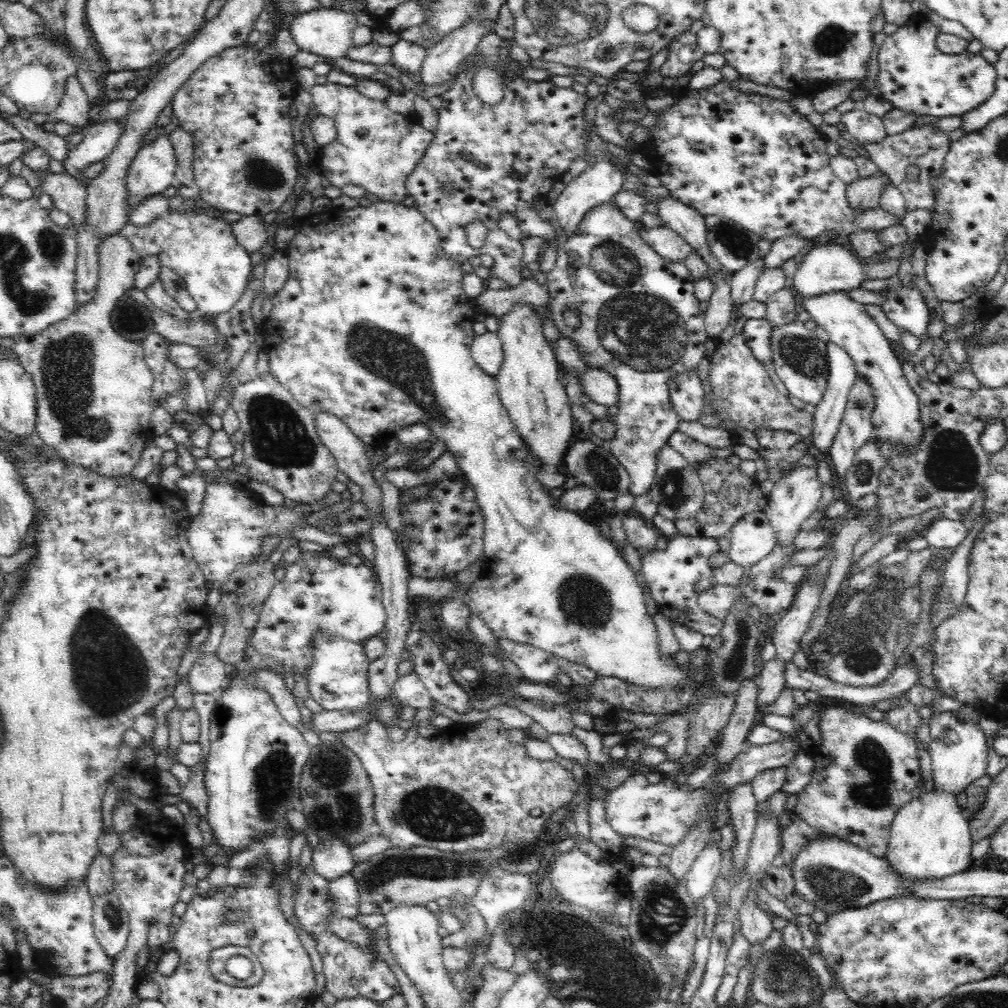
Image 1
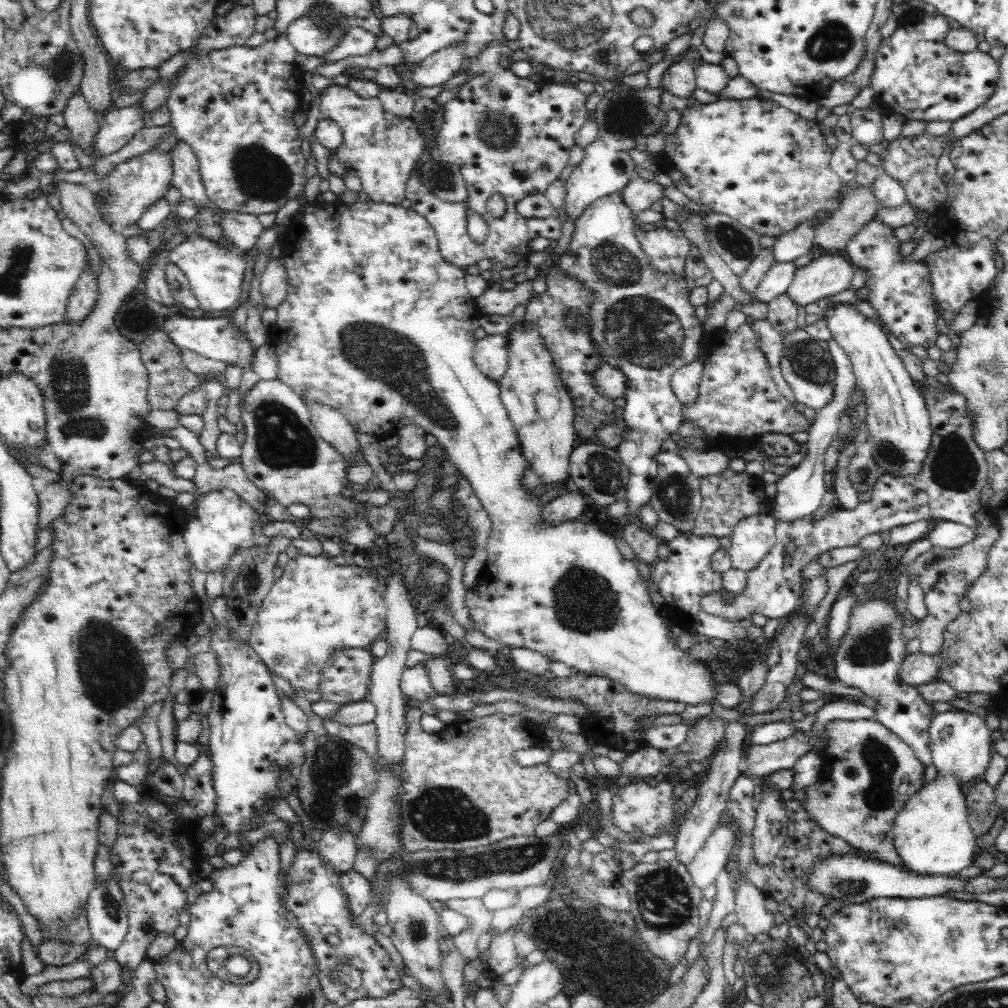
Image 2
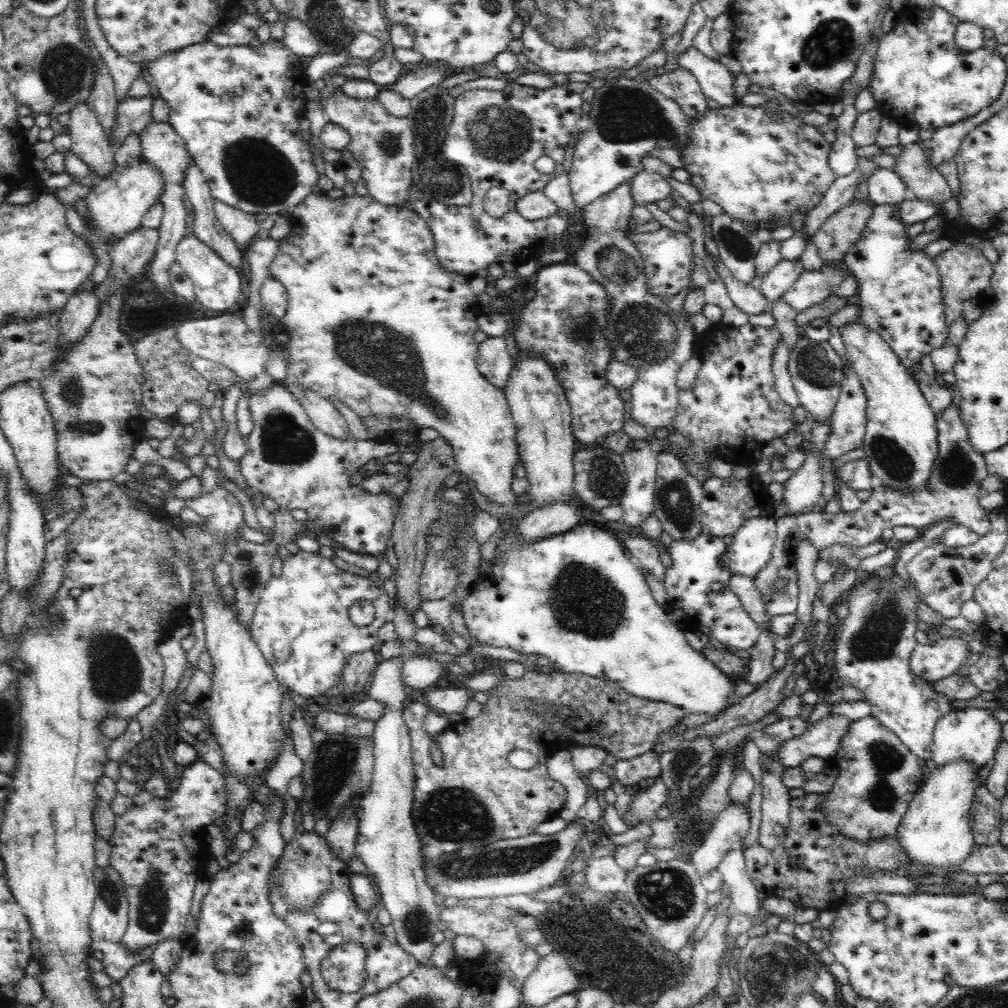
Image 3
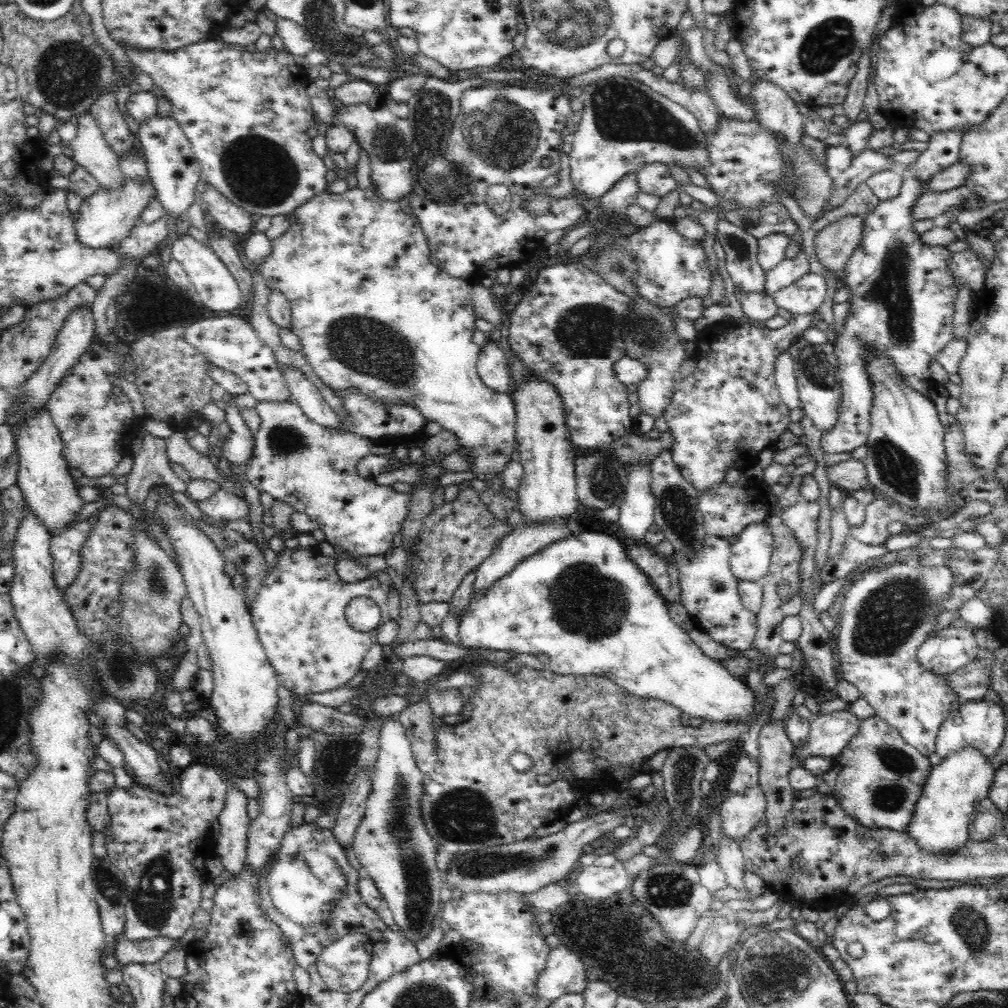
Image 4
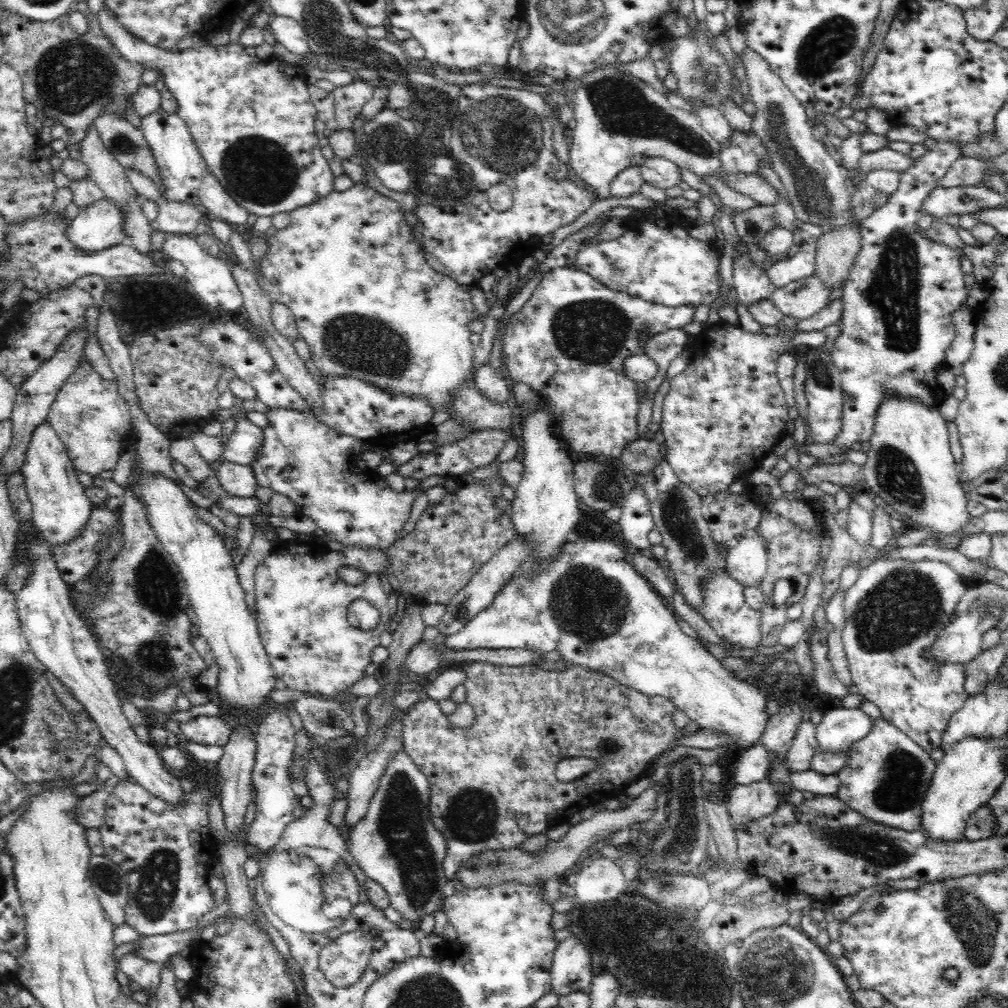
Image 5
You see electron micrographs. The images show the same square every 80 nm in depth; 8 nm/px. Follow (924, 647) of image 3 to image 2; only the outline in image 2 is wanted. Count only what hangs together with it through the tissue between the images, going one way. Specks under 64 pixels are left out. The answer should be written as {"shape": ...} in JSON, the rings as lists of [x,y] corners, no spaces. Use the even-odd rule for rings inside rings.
{"shape":[[[920,651],[905,656],[896,672],[896,684],[918,686],[934,681],[936,672],[944,664],[942,655],[922,655]]]}

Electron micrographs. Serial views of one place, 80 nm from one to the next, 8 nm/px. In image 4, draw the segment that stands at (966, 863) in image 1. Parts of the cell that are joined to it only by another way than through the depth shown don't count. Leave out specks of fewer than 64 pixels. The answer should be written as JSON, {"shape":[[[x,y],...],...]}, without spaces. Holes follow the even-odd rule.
{"shape":[[[968,747],[948,755],[938,765],[931,767],[904,833],[913,840],[922,853],[928,855],[958,853],[970,840],[969,822],[974,804],[980,798],[988,796],[992,778],[994,769],[978,749]]]}

